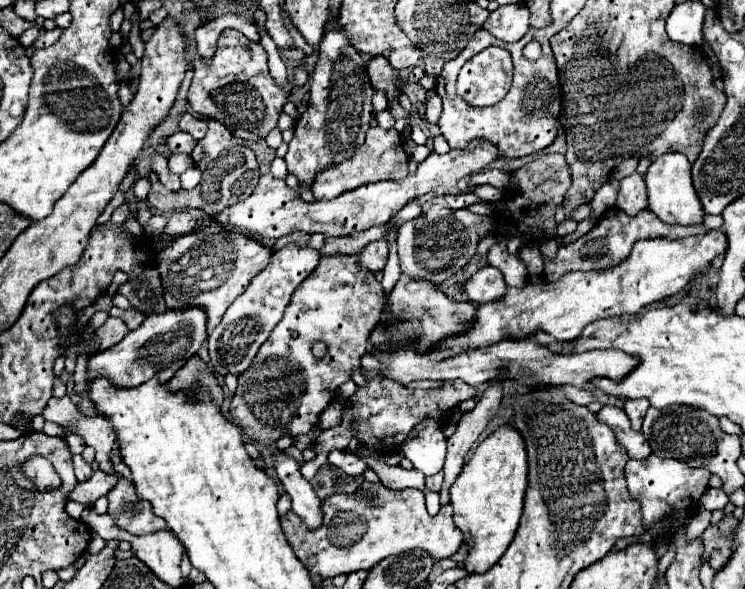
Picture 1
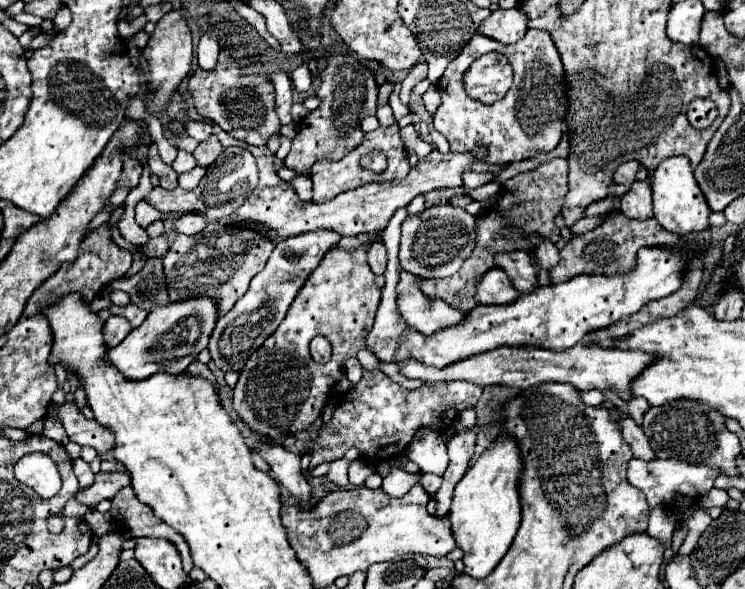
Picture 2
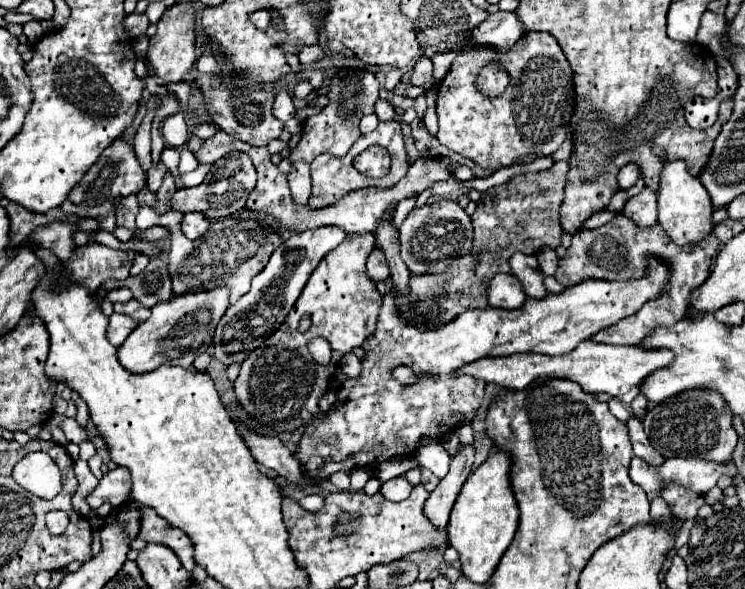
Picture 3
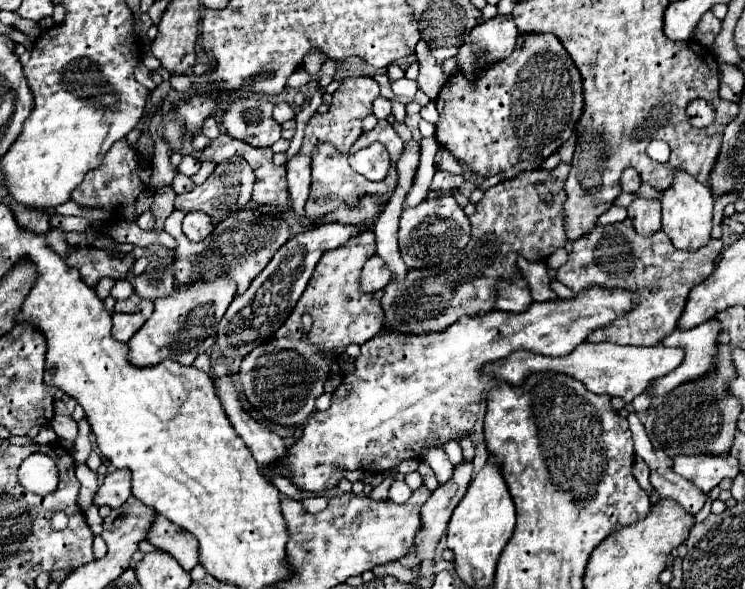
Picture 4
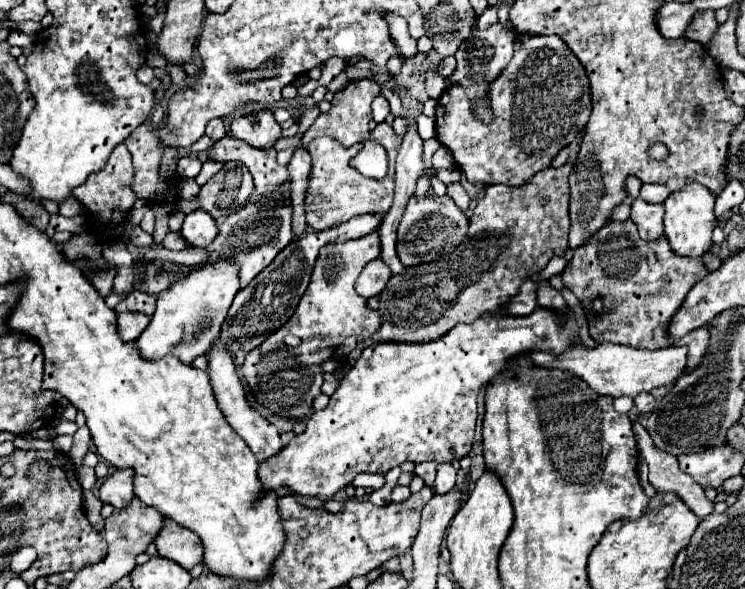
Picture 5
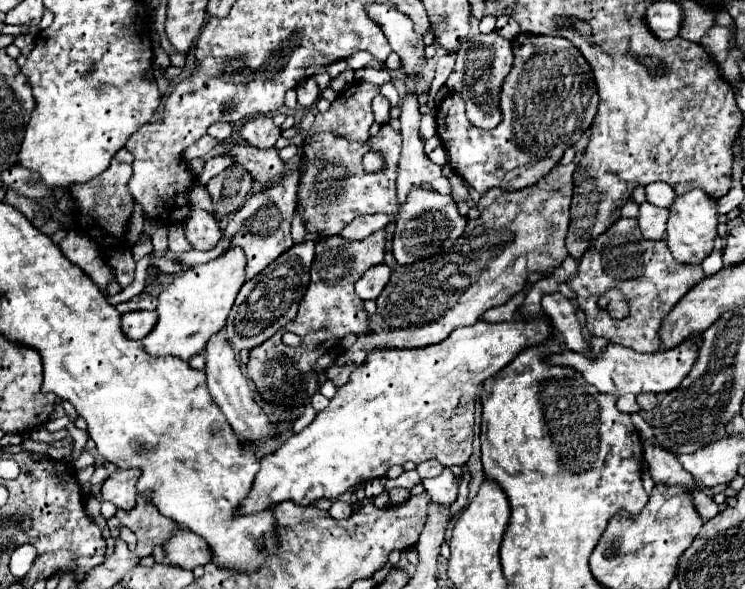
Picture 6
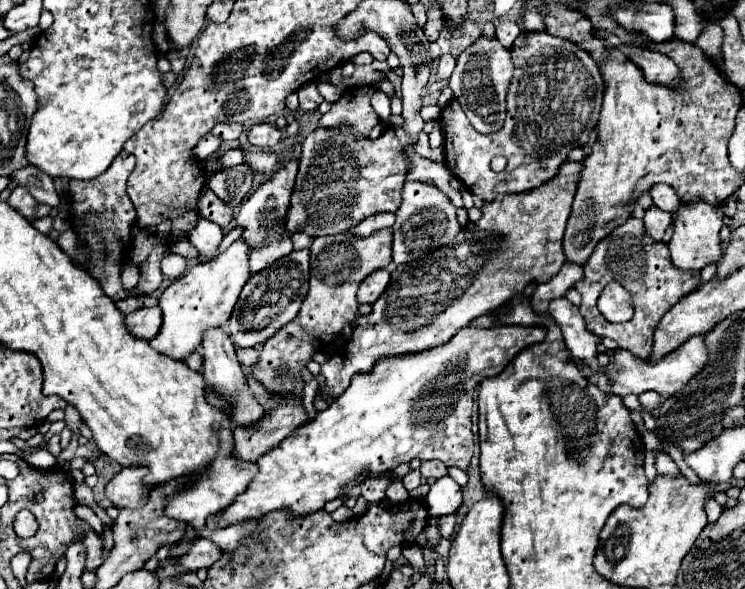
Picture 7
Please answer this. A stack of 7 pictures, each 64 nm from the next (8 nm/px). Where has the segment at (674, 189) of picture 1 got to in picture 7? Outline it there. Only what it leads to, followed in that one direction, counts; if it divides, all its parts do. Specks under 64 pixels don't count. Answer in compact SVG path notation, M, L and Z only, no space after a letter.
M692 202L690 206L682 204L674 218L674 234L668 242L672 264L680 270L702 270L708 264L714 264L722 258L722 240L720 240L720 228L724 212L718 206L710 206L706 202Z

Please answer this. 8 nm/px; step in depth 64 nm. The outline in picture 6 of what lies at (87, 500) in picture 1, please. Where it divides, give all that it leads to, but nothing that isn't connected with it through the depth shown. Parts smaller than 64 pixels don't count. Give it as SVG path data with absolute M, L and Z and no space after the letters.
M118 468L104 482L104 486L102 486L102 498L108 500L108 502L112 502L116 508L122 508L122 510L134 508L136 506L136 498L138 498L136 482L138 482L140 474L142 472L138 468L128 468L128 470Z

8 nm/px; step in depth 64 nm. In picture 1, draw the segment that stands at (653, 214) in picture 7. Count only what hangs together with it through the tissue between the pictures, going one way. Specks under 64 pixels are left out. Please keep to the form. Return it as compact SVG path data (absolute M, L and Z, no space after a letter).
M632 174L624 180L620 180L620 194L616 200L616 206L624 210L630 216L636 216L638 212L648 208L648 194L646 194L646 182L640 174Z

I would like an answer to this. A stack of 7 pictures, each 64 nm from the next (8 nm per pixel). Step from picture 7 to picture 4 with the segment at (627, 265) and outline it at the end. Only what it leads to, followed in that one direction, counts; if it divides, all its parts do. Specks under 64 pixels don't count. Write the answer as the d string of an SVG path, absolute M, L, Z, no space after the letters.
M626 218L618 224L596 226L590 234L586 234L586 238L574 242L574 250L570 252L568 262L558 270L556 278L576 294L590 286L600 286L624 288L638 296L634 308L624 318L592 332L588 342L600 343L602 340L616 344L656 346L676 330L690 290L712 274L720 252L722 240L710 240L698 252L682 252L672 246L670 238L662 230L650 238L642 238Z

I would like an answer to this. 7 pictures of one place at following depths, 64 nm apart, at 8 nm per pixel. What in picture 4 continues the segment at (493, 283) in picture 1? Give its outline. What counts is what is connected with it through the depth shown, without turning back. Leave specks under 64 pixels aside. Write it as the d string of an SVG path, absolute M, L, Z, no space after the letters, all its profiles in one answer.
M524 278L514 282L500 282L496 308L502 312L524 312L532 304L532 294Z

